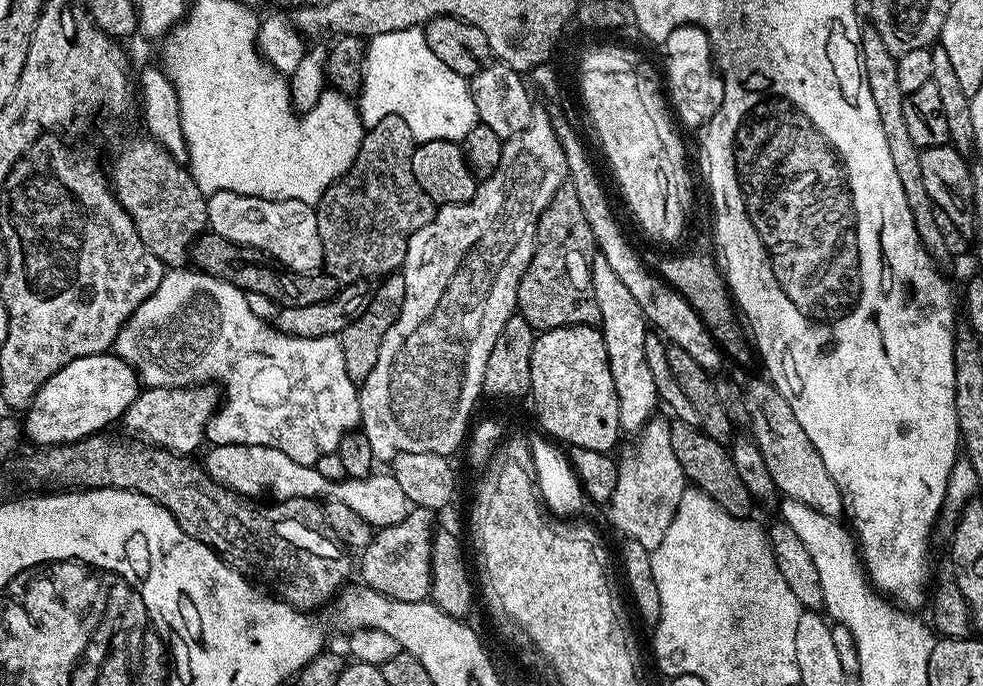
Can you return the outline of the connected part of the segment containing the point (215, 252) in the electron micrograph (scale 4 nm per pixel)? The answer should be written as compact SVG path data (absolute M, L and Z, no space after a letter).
M211 230L200 233L192 244L190 264L197 272L230 282L244 293L253 292L262 298L270 298L280 308L286 306L311 306L313 302L326 302L338 291L338 281L327 272L290 272L281 270L271 259L265 258L257 248L242 246L222 238L222 234Z

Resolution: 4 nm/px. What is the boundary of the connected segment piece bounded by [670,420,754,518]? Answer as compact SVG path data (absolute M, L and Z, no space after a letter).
M676 420L670 430L670 446L674 446L674 458L678 458L685 477L695 487L703 490L710 499L718 502L718 506L722 506L726 514L741 518L753 515L754 501L750 490L746 490L742 478L738 478L738 470L734 470L732 453L725 445L714 442L714 438L710 438L699 428Z

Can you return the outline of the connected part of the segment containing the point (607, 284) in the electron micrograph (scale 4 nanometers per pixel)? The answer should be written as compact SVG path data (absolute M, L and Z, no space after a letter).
M599 254L592 257L592 285L600 311L598 327L604 334L610 374L614 378L614 390L618 394L620 430L624 434L636 434L653 419L655 412L652 411L658 408L654 377L650 375L650 366L646 362L646 334L650 328L630 290L626 290L626 285L618 278L618 274L610 270L606 258Z

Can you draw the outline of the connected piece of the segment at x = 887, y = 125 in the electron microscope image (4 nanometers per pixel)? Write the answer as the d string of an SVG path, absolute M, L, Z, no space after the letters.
M871 26L860 29L860 62L864 66L864 81L870 86L870 95L874 98L874 107L878 109L878 119L882 121L882 130L886 134L886 143L894 162L894 170L898 170L898 182L902 182L902 190L906 190L906 206L910 206L910 214L914 214L914 226L918 230L918 238L926 246L933 261L937 265L953 259L950 250L946 250L942 233L934 222L934 205L930 194L926 194L926 186L922 182L922 162L920 149L914 146L910 134L906 130L906 117L902 114L906 93L898 86L898 66L896 57L886 50L886 42L882 42L882 34Z

